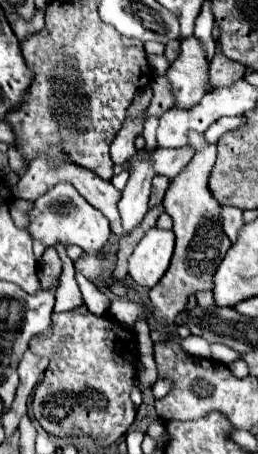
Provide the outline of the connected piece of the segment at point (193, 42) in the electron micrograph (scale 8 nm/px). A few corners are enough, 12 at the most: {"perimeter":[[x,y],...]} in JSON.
{"perimeter":[[196,37],[184,39],[166,77],[174,107],[204,97],[208,61]]}

